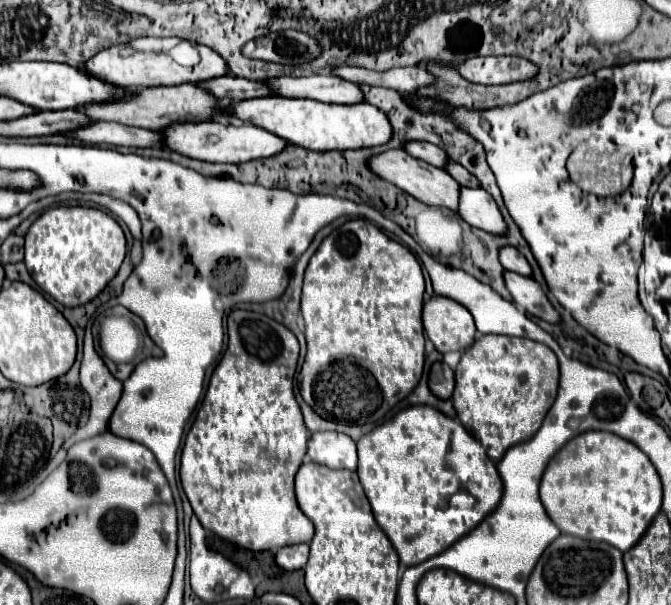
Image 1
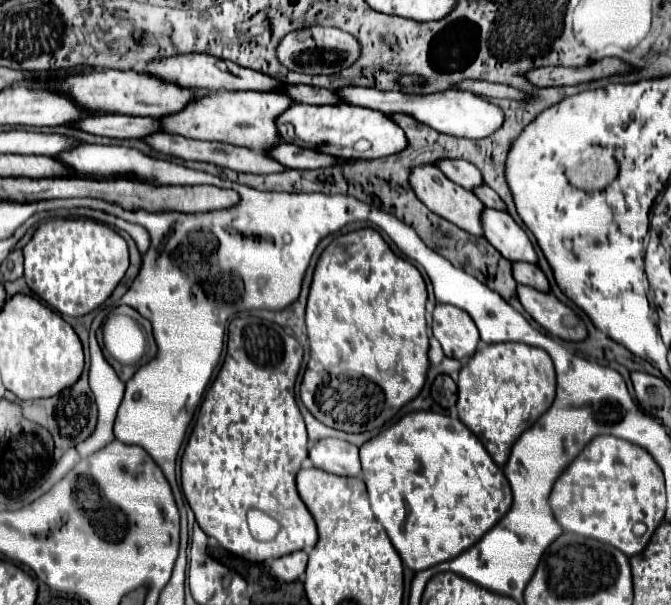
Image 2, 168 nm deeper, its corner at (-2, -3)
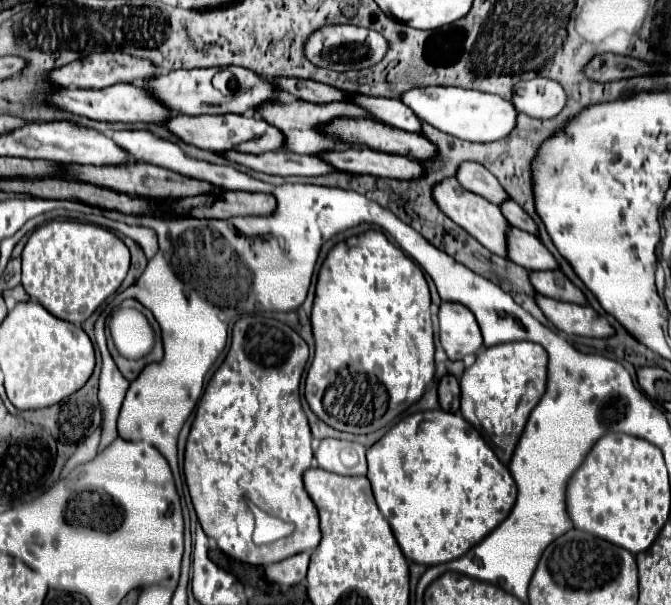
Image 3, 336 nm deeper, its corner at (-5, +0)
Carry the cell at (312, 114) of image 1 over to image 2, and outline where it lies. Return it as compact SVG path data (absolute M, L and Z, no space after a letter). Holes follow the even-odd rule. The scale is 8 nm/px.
M298 104L288 108L278 118L276 124L284 142L310 150L320 150L324 154L332 154L338 158L372 160L398 154L406 148L406 134L392 118L388 118L378 110L350 106L350 104L338 104L338 106Z

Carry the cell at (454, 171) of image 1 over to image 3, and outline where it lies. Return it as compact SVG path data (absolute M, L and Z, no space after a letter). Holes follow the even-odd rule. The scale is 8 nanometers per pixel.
M507 199L507 201L503 201L503 203L499 205L499 209L501 209L503 217L505 217L511 225L515 225L515 227L519 227L519 229L523 229L523 231L529 231L529 233L535 233L535 235L537 235L537 225L533 223L533 219L531 219L517 203L513 203L511 199Z

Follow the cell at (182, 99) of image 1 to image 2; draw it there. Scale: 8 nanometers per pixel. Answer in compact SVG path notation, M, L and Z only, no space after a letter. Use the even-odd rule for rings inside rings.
M206 92L190 102L182 112L164 116L162 128L170 134L246 146L266 154L280 142L274 118L278 118L278 114L282 114L282 110L288 110L290 106L294 106L292 98L278 92Z

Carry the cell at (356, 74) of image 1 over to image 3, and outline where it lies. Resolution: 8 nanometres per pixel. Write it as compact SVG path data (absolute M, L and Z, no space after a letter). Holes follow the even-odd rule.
M547 77L519 81L513 87L513 105L529 117L549 119L563 109L565 91L557 81Z

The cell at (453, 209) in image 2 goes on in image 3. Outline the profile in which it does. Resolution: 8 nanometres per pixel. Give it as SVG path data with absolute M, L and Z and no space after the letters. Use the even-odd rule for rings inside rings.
M455 177L443 179L439 183L435 183L433 187L433 199L439 205L439 209L459 227L463 227L469 235L473 235L481 245L485 245L489 251L493 251L495 255L505 255L505 231L509 227L507 219L501 215L499 207L489 203L487 199L483 199L481 195L475 195L471 191L465 191Z

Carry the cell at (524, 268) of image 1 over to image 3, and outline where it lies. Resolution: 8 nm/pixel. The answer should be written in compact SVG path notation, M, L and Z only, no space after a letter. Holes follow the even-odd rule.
M529 271L531 285L537 293L559 299L559 301L571 301L585 305L585 295L561 273L561 271Z

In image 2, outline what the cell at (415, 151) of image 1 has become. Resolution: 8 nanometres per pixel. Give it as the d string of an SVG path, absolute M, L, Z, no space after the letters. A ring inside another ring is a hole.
M440 160L436 164L452 182L456 182L458 186L466 188L466 190L474 190L478 186L484 184L484 178L480 174L480 170L466 162L466 160Z

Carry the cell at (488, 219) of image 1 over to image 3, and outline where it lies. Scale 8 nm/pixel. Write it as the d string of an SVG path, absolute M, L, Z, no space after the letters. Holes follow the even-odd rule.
M509 225L507 231L507 257L529 271L557 269L557 261L547 251L547 247L535 235L513 225Z

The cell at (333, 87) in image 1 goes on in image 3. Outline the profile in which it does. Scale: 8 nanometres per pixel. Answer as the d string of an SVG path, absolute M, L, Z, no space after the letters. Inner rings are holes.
M417 87L405 91L401 97L401 103L405 103L421 121L437 127L443 133L449 133L453 137L475 141L475 143L489 143L507 137L515 127L517 111L511 101L505 101L499 95L475 91L475 89L461 89L461 87Z

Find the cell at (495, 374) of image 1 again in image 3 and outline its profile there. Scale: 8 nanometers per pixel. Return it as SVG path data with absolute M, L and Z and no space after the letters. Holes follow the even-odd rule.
M501 343L477 355L473 367L461 377L461 415L477 427L503 465L511 461L513 449L525 429L531 411L547 389L547 351L537 343Z

